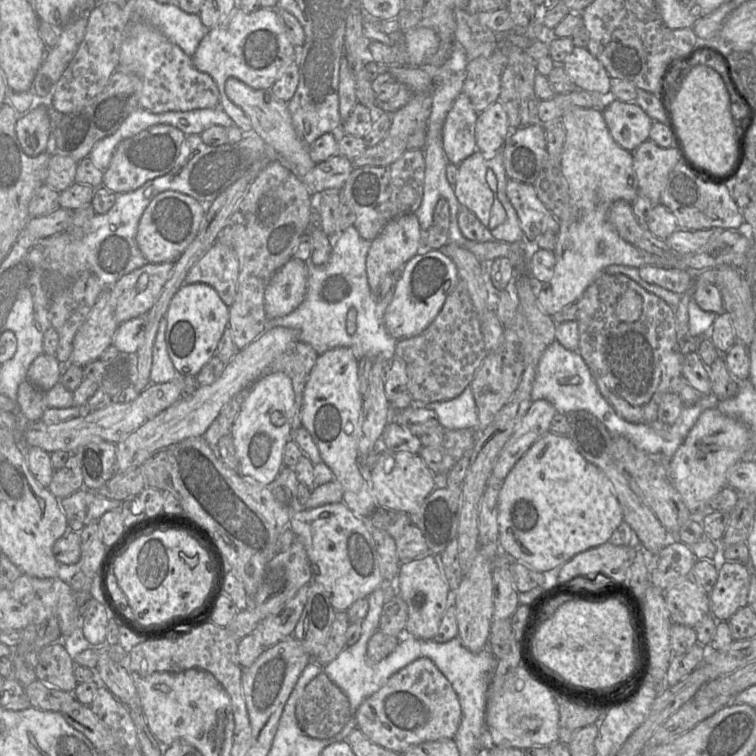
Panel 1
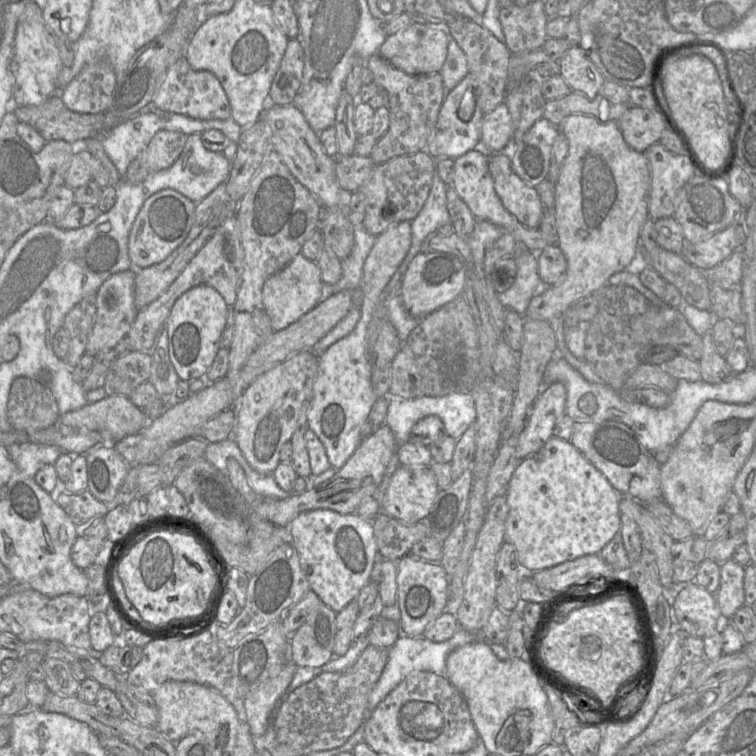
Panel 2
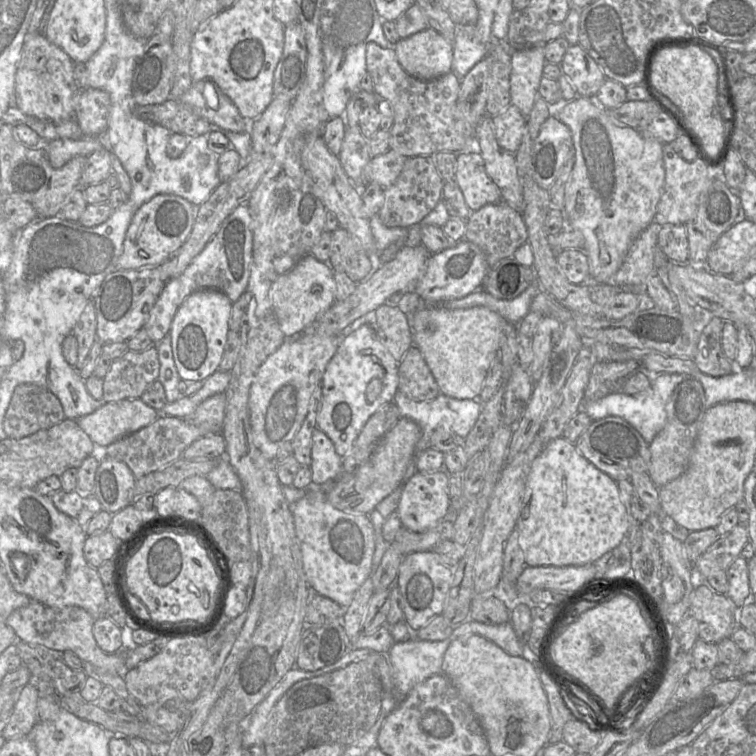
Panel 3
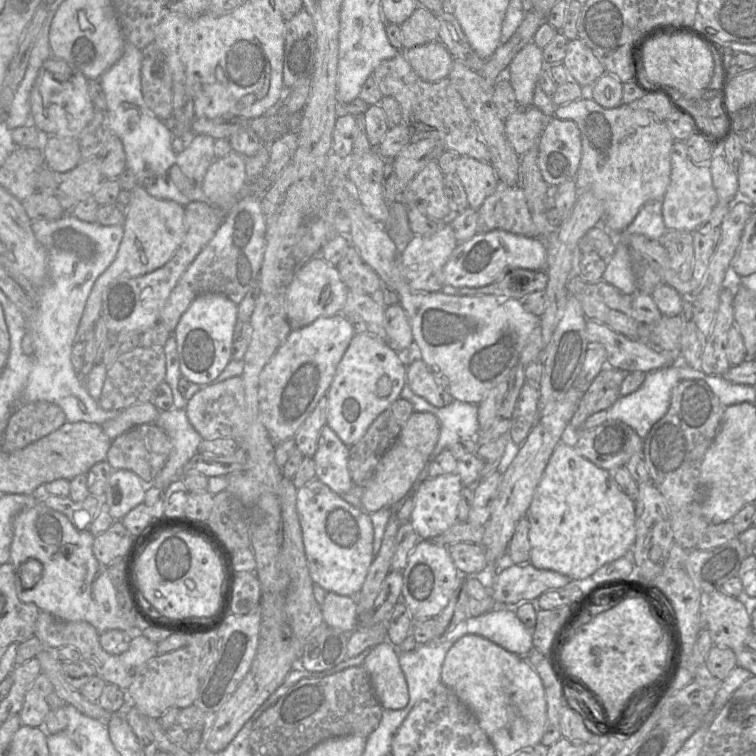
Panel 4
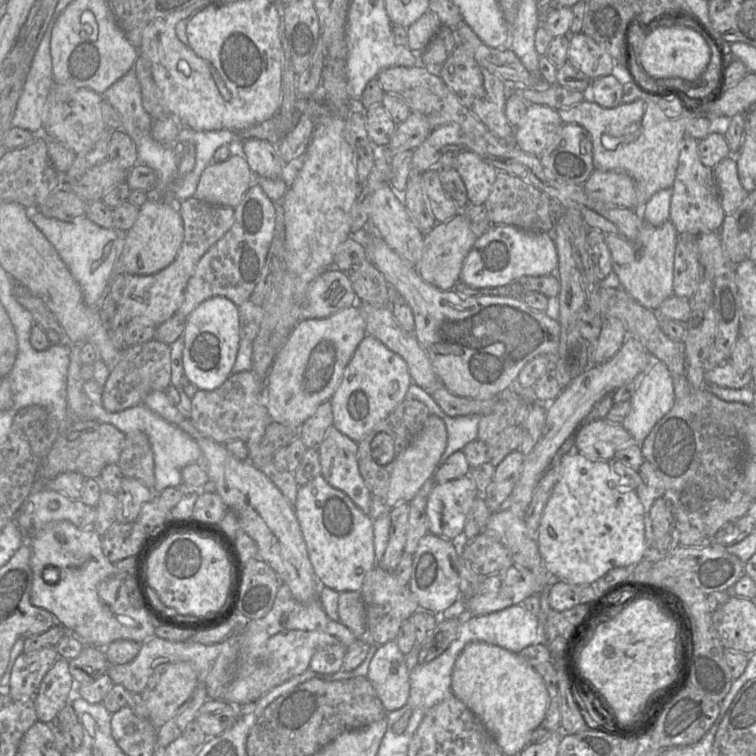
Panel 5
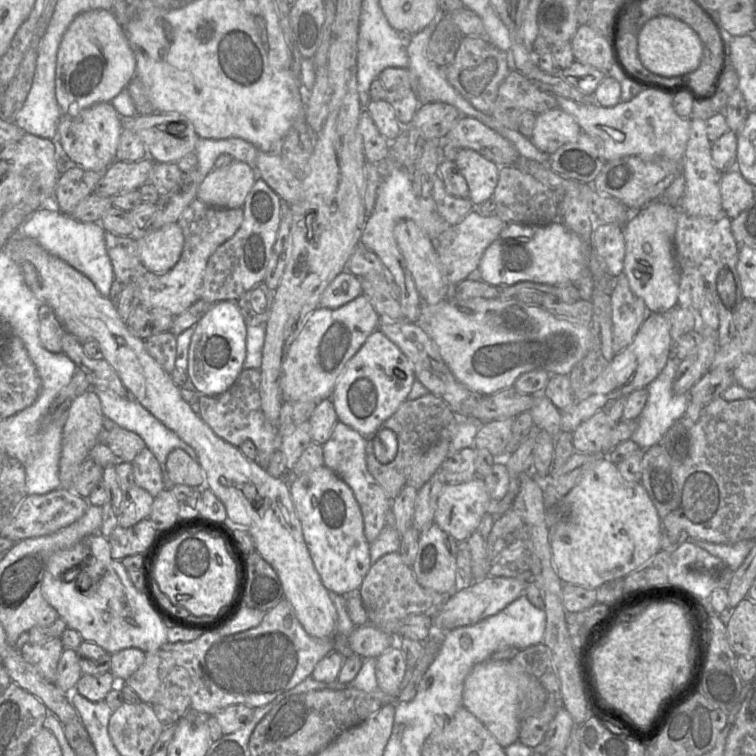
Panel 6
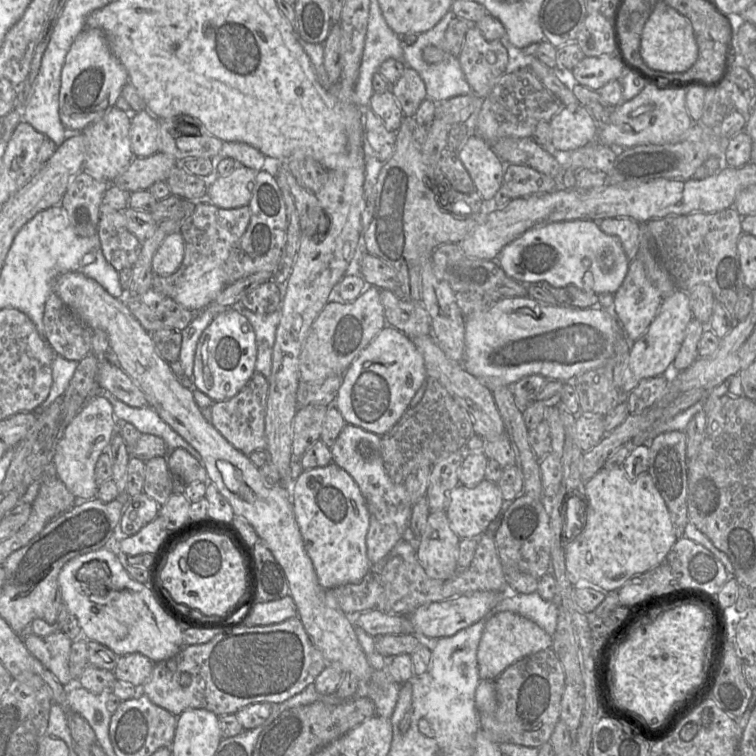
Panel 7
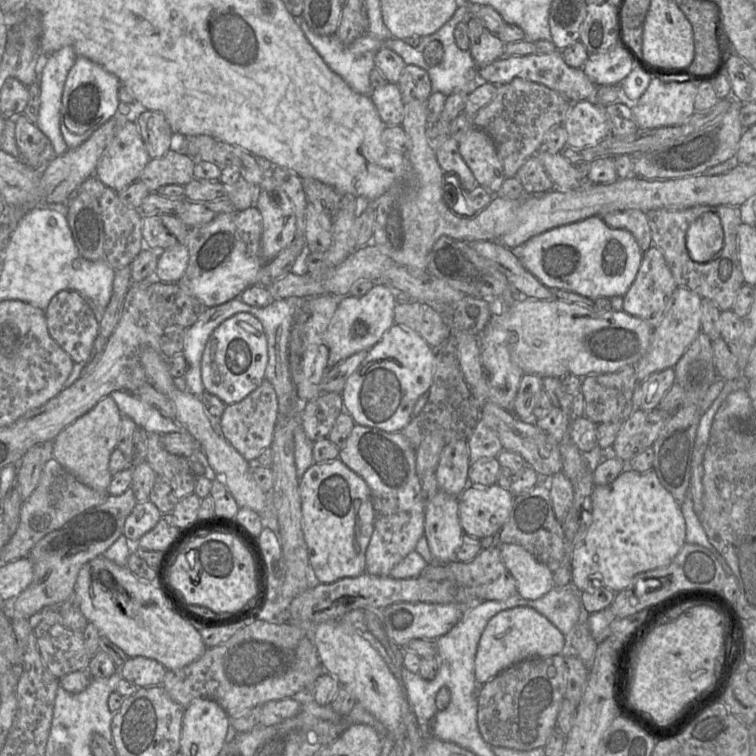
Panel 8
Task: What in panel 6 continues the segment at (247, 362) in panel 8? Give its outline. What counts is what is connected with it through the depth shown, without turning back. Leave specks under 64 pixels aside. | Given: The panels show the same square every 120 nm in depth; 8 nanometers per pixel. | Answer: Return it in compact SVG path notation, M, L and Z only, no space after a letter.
M236 302L213 304L195 325L188 352L188 375L201 395L212 397L224 393L243 370L247 328Z

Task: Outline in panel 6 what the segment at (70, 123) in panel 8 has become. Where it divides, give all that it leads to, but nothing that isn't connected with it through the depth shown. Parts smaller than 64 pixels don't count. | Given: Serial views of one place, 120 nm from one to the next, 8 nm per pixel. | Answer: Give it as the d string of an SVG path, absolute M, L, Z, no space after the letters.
M112 10L77 15L60 42L56 64L56 99L62 114L76 116L101 102L111 102L136 75L136 58Z

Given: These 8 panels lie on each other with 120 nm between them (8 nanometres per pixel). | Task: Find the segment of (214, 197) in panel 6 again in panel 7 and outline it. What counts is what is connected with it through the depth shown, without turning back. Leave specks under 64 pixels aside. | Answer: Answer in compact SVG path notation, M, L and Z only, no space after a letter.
M237 165L227 176L219 176L208 186L206 200L223 209L233 209L249 204L256 183L256 172Z

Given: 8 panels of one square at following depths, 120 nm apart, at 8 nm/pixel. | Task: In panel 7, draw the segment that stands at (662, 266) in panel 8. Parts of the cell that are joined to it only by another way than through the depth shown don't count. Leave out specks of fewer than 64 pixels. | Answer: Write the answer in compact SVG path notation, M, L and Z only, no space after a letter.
M639 258L630 261L627 274L613 296L612 312L630 342L644 334L663 302Z

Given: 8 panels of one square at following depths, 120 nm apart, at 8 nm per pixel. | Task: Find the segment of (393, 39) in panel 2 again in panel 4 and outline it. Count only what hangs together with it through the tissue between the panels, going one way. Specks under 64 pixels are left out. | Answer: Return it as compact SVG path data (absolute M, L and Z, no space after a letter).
M439 40L401 52L417 75L428 82L448 77L454 61L451 53Z

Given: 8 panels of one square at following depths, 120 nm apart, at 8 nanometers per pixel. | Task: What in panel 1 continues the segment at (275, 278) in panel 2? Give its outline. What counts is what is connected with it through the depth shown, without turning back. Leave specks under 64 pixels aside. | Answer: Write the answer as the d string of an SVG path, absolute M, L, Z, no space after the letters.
M291 258L273 275L264 290L264 309L269 319L291 313L304 301L308 262Z

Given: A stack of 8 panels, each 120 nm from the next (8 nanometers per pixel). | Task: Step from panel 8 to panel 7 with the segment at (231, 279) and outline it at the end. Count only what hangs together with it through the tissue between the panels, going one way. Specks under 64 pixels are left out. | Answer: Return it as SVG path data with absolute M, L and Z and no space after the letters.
M199 201L181 223L185 255L180 267L169 276L159 276L153 272L151 288L191 311L200 312L205 309L226 287L225 262L231 249L246 231L250 217L248 205L223 209L208 201Z

